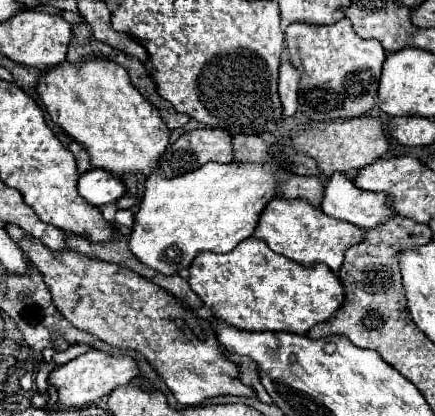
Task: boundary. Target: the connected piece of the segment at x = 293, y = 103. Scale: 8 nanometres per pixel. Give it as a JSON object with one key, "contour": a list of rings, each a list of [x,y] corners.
{"contour":[[[283,62],[279,70],[279,100],[283,106],[283,118],[289,118],[297,112],[297,70],[293,70],[291,62]]]}

